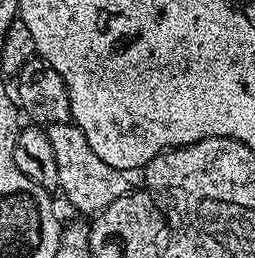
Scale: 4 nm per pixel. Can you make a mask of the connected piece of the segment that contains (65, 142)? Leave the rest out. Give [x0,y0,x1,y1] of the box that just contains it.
[45,121,127,216]

